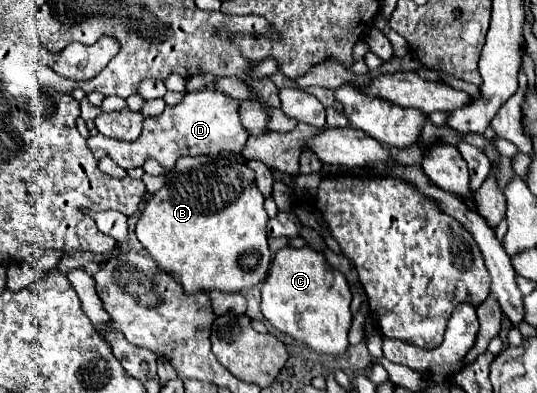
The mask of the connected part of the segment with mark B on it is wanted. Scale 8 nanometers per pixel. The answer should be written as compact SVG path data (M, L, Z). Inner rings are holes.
M233 153L181 157L173 171L165 175L165 185L145 203L135 227L135 235L157 265L181 281L187 293L213 289L235 293L251 289L267 277L271 253L267 247L265 229L269 217L263 203L265 197L255 185L255 173Z

